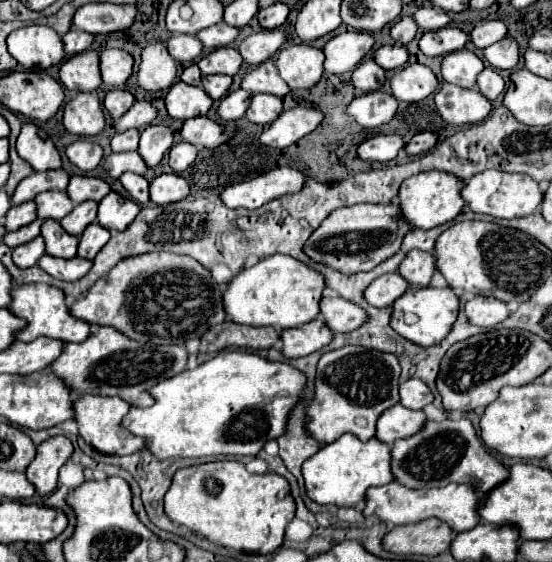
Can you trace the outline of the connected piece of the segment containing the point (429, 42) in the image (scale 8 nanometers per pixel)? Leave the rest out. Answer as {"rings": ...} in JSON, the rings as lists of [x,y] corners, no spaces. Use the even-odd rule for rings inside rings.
{"rings":[[[443,27],[443,29],[437,29],[437,31],[423,33],[423,37],[419,41],[419,49],[425,55],[435,57],[435,55],[445,55],[445,53],[463,49],[465,41],[467,41],[467,35],[461,29]]]}

